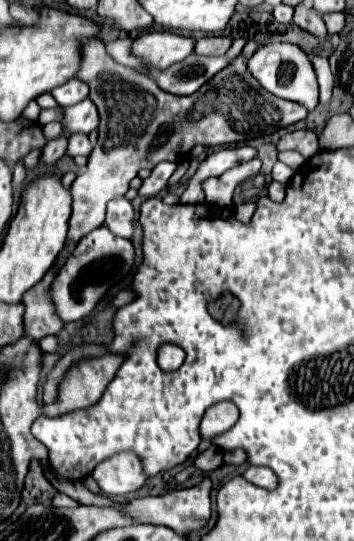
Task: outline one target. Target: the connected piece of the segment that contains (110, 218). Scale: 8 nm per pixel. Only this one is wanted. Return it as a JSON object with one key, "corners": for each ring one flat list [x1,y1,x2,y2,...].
{"corners":[[126,196,114,198,108,202,106,222,104,222,116,236,130,238,134,232,134,208]]}

